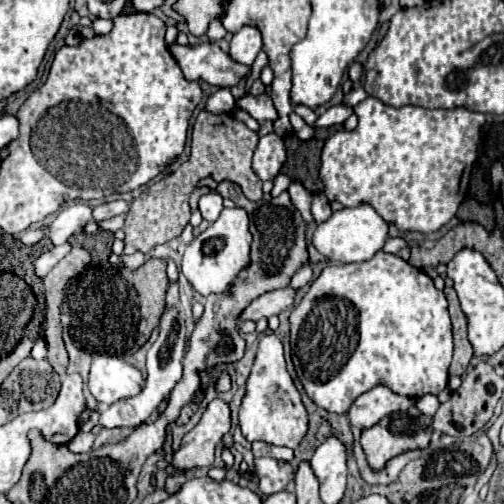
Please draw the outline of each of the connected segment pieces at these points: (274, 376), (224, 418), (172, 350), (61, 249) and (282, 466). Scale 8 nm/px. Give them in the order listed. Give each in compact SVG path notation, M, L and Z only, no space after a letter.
M260 338L258 354L250 376L246 378L246 394L240 404L240 428L248 442L268 442L274 446L298 448L308 432L308 414L302 404L284 362L284 349L278 338Z
M212 400L202 420L182 438L180 450L176 450L172 456L172 466L178 470L210 466L214 462L214 450L228 430L230 430L228 404Z
M166 306L162 318L160 318L160 334L158 340L152 344L152 348L148 350L148 358L146 358L146 368L148 368L148 378L144 384L144 390L128 400L120 400L116 404L112 404L110 408L106 408L100 416L98 426L100 428L118 428L120 420L124 420L126 428L134 428L140 426L142 422L146 422L146 418L158 408L158 404L168 398L168 394L172 392L172 388L178 384L178 380L182 378L182 358L184 358L184 350L186 350L186 324L178 314L178 308Z
M64 244L64 246L56 246L56 248L52 248L52 250L48 250L48 252L44 252L44 254L40 254L36 260L34 260L34 272L36 272L36 276L38 278L44 278L50 270L52 270L52 266L56 264L56 262L60 262L68 252L70 252L70 244Z
M254 458L254 472L260 480L260 494L266 496L284 490L294 478L294 468L288 462L278 462L274 458Z

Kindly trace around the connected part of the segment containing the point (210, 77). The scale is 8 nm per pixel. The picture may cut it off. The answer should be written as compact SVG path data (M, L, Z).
M204 42L200 46L170 46L172 56L184 72L186 80L206 80L218 88L238 86L250 74L250 68L234 62L218 44Z

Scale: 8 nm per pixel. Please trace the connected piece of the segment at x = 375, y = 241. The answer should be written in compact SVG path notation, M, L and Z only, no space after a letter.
M360 204L356 208L342 208L340 212L334 212L326 222L318 224L312 236L312 244L330 262L350 264L370 260L378 250L382 250L386 238L388 224L378 216L378 212L370 204Z

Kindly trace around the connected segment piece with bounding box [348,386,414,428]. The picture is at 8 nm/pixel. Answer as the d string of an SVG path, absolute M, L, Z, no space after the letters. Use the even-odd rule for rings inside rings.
M376 386L376 388L368 390L366 394L362 394L352 404L348 418L354 426L372 428L374 424L378 424L378 420L382 420L390 412L402 412L402 410L410 408L412 404L414 404L414 400L410 400L406 396L398 396L398 394L390 392L386 386Z

